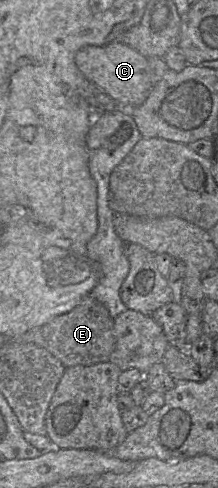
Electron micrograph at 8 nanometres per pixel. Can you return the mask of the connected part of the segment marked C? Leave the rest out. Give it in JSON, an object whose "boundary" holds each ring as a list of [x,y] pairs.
{"boundary":[[[113,41],[104,46],[84,46],[76,52],[74,60],[84,78],[106,92],[120,108],[139,106],[153,88],[147,58],[121,41]]]}

